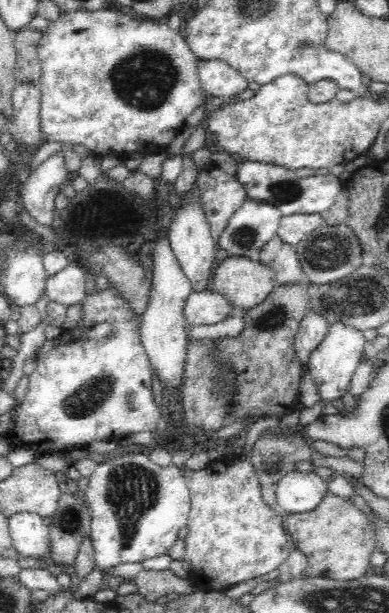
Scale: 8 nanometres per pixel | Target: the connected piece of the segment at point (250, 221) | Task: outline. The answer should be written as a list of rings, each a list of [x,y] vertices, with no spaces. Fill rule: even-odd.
[[[247,198],[230,217],[217,246],[229,256],[260,261],[262,246],[277,234],[282,213],[270,202]]]

